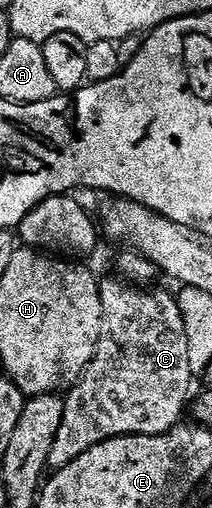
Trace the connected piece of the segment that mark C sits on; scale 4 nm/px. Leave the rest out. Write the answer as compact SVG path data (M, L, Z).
M117 280L101 282L102 326L96 351L82 376L65 394L64 419L60 419L60 431L52 442L47 459L51 470L68 467L68 463L84 455L84 451L111 441L113 437L159 437L179 424L187 412L192 397L192 374L188 367L188 335L184 331L184 317L180 315L177 296L162 289Z

